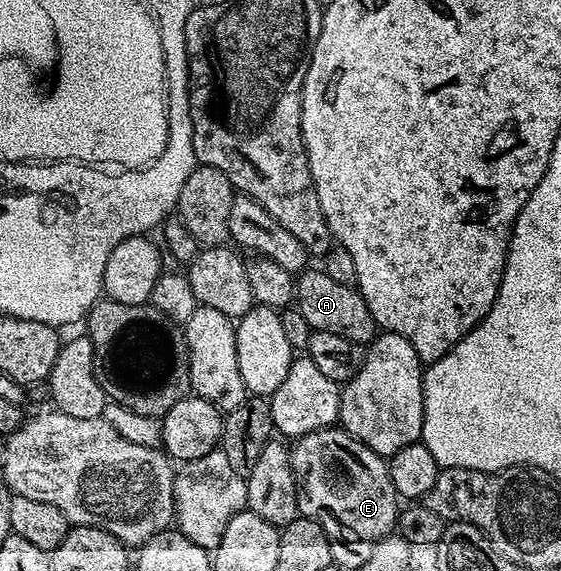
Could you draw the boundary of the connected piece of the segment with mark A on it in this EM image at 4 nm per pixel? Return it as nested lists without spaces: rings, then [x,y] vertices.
[[[306,268],[296,275],[295,308],[303,312],[303,320],[307,320],[313,331],[335,332],[339,336],[347,336],[347,340],[362,344],[372,342],[379,333],[377,321],[371,316],[371,308],[367,308],[360,290],[339,284],[339,280],[331,280],[323,268]]]

